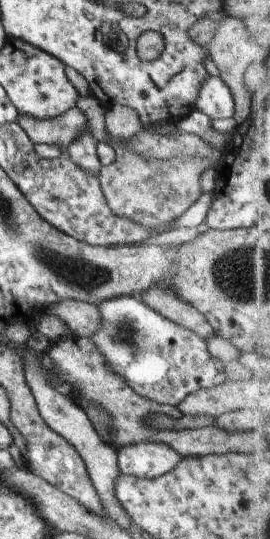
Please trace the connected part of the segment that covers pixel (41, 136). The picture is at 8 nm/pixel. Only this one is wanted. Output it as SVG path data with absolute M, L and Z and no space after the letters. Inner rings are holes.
M76 107L70 108L62 117L58 114L41 120L17 111L17 124L31 142L56 144L63 151L80 132L89 130L85 115Z

